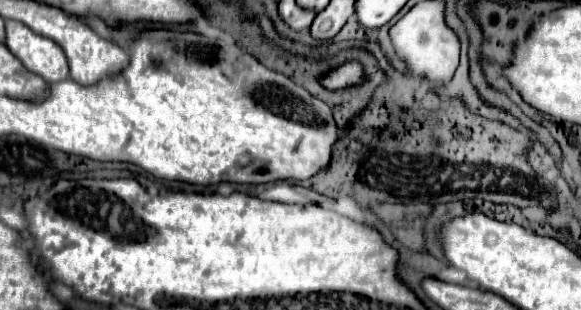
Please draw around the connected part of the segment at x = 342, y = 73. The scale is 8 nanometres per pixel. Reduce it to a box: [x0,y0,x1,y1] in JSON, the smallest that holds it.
[320,61,364,91]

